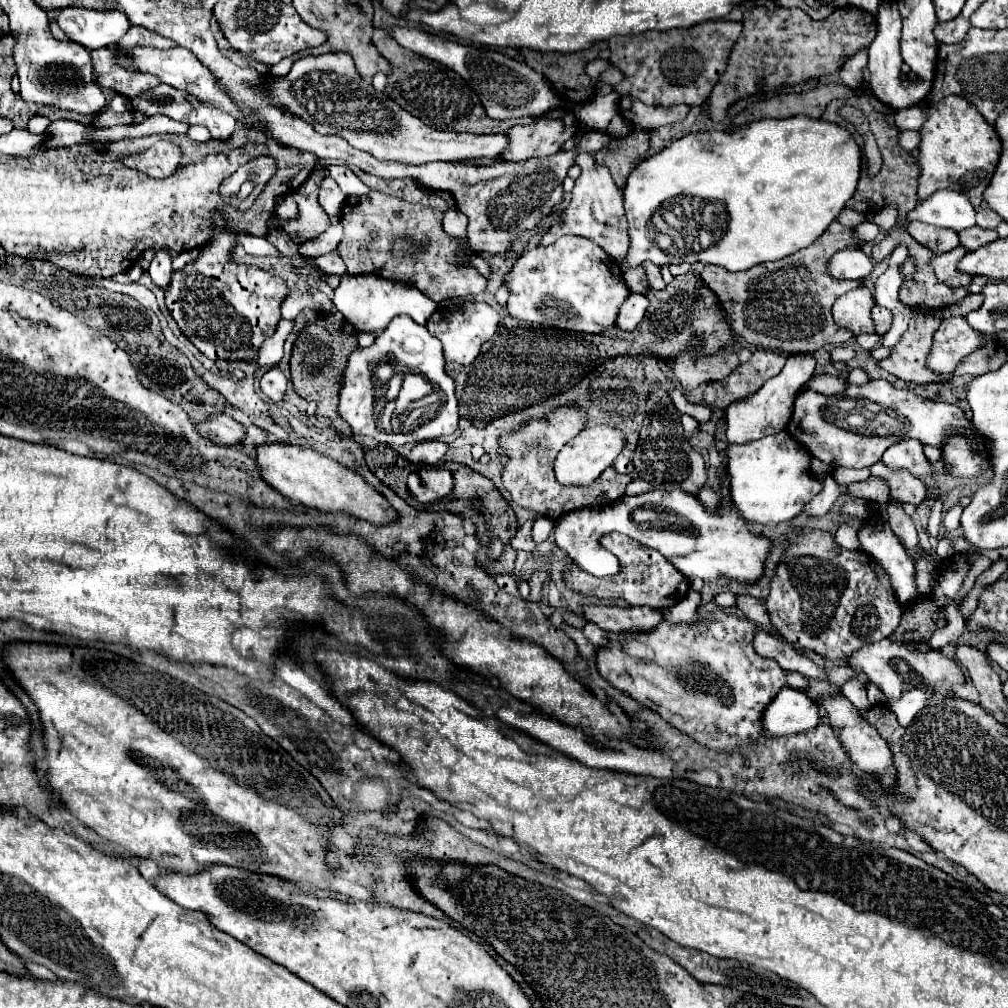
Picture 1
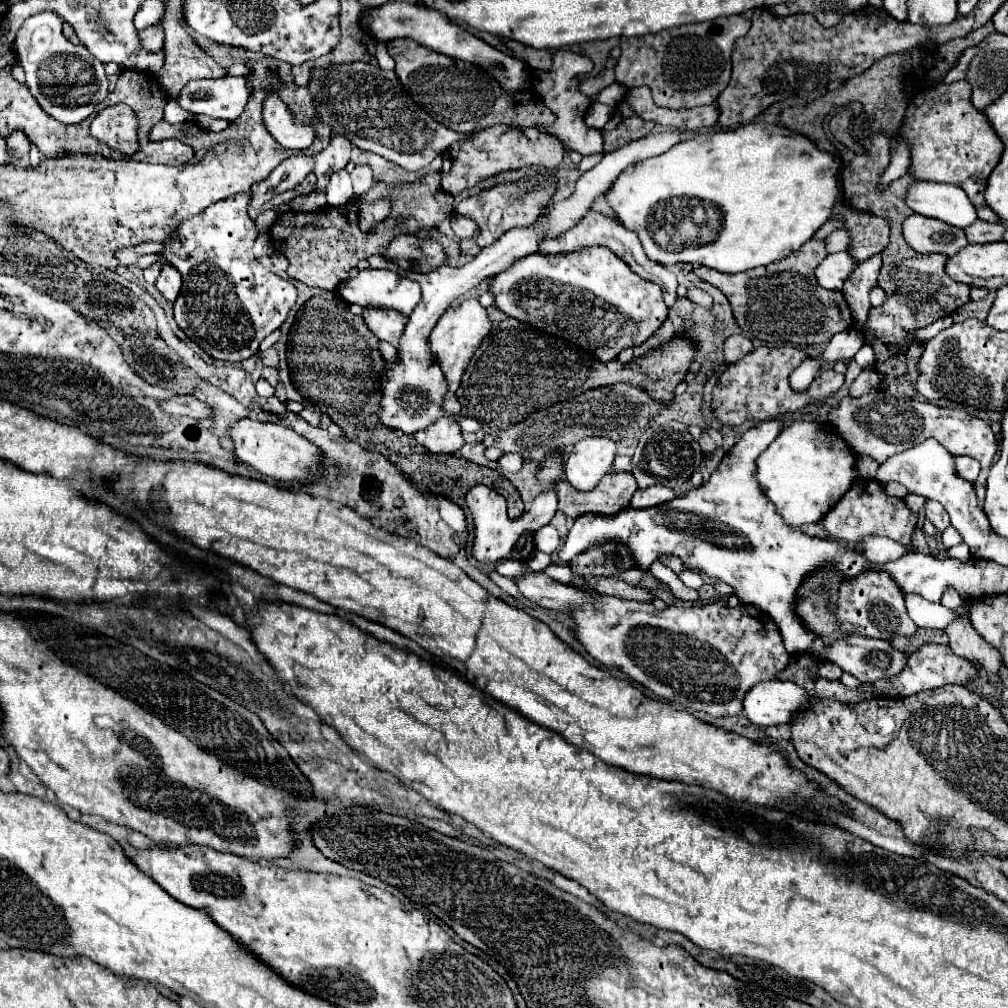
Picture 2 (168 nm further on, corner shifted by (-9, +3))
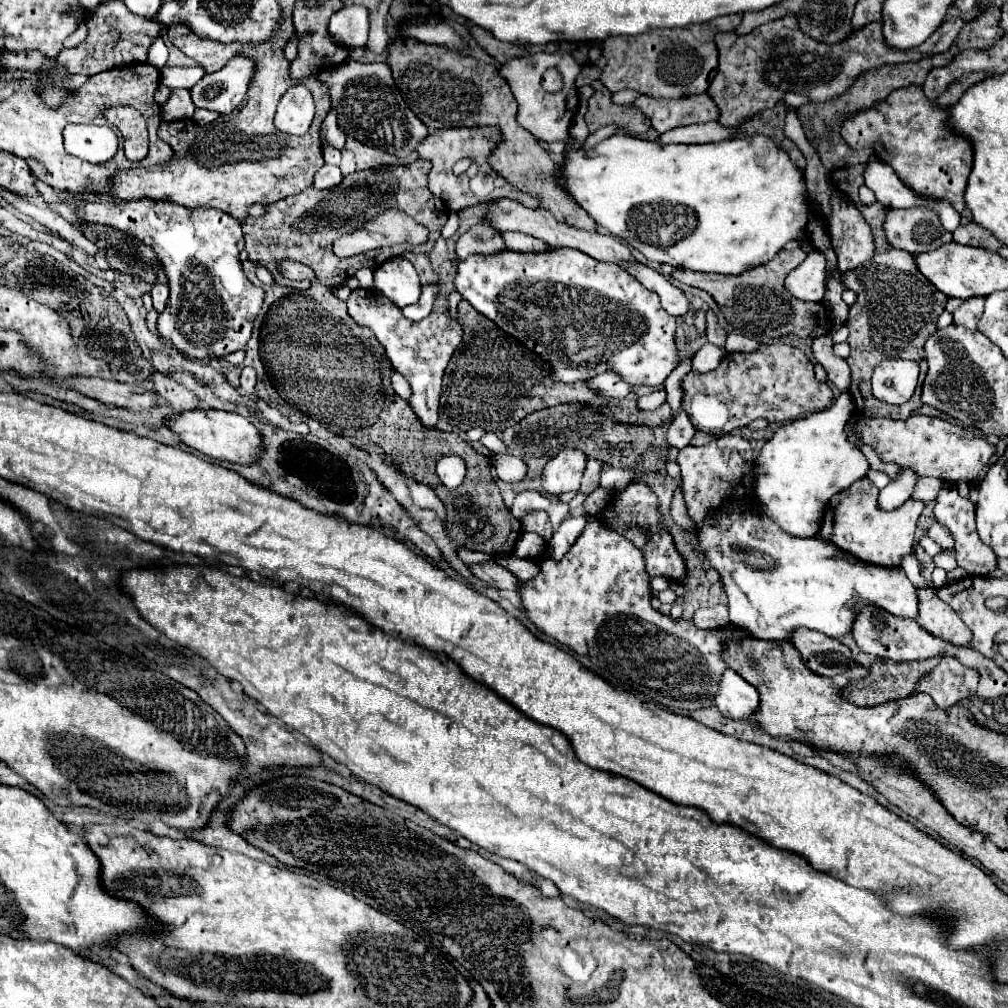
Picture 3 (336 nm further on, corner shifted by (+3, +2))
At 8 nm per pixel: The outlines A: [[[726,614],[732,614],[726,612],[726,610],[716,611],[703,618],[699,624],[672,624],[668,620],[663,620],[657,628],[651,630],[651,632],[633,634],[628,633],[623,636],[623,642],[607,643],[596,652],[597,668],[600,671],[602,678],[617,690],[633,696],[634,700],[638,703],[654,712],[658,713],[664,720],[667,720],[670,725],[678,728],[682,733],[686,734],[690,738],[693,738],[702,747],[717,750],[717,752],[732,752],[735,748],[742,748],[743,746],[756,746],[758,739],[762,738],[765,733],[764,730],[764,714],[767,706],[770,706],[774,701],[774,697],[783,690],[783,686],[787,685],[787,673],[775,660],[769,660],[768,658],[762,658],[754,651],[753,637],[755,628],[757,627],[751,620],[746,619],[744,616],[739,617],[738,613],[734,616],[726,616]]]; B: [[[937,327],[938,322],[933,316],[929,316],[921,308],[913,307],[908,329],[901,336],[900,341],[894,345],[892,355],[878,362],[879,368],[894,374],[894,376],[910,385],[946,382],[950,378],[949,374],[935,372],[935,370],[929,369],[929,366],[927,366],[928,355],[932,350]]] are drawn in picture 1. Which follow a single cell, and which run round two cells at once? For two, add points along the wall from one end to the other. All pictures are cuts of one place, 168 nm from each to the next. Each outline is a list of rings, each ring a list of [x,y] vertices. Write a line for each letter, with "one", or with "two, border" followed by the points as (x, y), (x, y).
A: one
B: one

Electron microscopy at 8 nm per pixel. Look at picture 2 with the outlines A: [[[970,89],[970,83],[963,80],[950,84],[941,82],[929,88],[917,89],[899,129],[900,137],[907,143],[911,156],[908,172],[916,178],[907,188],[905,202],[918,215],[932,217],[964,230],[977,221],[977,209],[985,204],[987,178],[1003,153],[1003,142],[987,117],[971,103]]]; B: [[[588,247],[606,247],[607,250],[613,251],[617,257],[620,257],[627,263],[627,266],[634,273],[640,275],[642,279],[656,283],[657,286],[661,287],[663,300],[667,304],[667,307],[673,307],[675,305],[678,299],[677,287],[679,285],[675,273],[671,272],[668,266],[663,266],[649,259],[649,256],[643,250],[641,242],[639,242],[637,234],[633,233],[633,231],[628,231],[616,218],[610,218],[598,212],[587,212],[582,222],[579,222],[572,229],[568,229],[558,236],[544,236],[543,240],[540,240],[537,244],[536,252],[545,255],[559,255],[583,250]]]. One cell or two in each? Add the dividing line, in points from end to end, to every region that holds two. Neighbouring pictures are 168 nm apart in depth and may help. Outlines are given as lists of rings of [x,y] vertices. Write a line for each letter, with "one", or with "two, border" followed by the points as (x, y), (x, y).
A: two, border (916, 180), (957, 185), (976, 209)
B: one

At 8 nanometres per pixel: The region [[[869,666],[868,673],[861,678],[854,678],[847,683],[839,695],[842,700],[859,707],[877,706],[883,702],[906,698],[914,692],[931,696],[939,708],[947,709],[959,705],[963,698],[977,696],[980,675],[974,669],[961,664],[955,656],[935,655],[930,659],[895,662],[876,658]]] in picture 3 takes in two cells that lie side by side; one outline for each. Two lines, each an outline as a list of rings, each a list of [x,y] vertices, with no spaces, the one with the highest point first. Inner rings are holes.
[[[940,654],[930,659],[912,660],[910,662],[895,662],[877,657],[877,660],[869,666],[868,673],[865,676],[854,678],[854,680],[847,683],[847,686],[839,693],[840,698],[859,707],[877,706],[877,704],[882,704],[883,702],[906,698],[906,696],[914,694],[919,678],[927,674],[930,669],[935,668],[942,660],[942,657],[943,654]]]
[[[943,655],[935,668],[919,678],[914,692],[931,696],[939,708],[959,705],[963,698],[977,696],[980,675],[961,664],[955,656]]]

